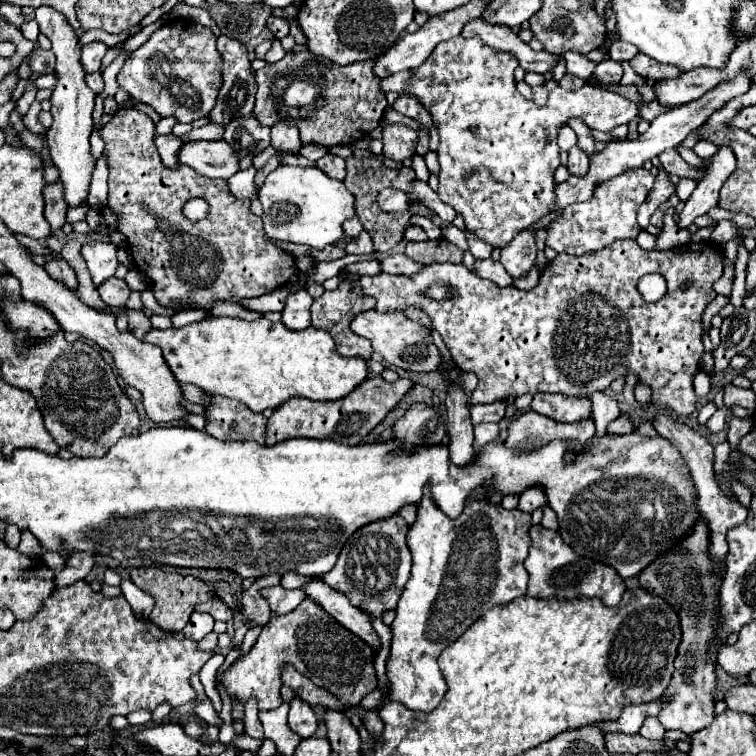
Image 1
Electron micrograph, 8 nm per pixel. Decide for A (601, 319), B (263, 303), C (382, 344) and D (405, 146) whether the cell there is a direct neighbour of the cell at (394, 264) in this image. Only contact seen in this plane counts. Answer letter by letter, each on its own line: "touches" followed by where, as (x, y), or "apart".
A: touches (402, 274)
B: apart
C: apart
D: apart

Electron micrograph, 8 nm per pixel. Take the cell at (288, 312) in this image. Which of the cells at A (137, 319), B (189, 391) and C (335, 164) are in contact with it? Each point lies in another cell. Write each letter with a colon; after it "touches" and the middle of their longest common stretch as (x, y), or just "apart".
A: apart
B: apart
C: apart

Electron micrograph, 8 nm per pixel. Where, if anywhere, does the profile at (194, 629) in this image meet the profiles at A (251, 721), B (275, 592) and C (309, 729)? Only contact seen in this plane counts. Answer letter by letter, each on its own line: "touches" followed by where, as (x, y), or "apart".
A: apart
B: apart
C: apart

